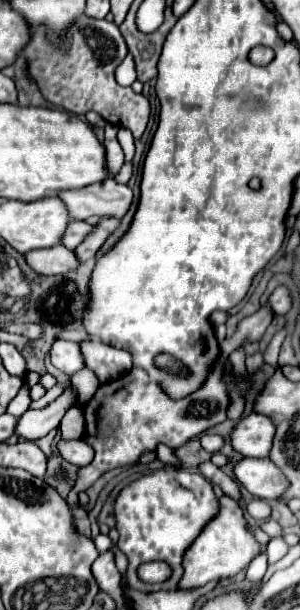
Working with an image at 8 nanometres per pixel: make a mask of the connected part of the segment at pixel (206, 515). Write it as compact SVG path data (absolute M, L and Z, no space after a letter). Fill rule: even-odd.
M161 469L153 475L141 477L139 481L127 485L117 501L115 501L115 519L119 531L117 547L129 559L127 577L131 587L139 591L169 591L177 589L177 583L183 575L183 551L193 543L195 535L199 535L203 523L215 515L219 507L219 499L213 493L211 483L199 475L183 469ZM149 561L165 561L171 567L171 575L163 583L145 583L137 575L137 567Z

